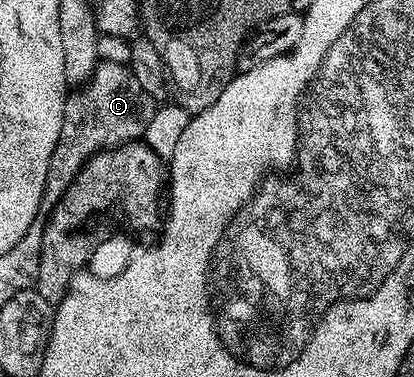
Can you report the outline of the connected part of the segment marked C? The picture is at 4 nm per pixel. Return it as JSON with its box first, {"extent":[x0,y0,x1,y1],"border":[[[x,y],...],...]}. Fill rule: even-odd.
{"extent":[42,61,155,210],"border":[[[99,61],[94,75],[81,89],[67,97],[60,140],[56,144],[56,152],[52,152],[52,164],[48,164],[42,210],[53,210],[72,184],[73,178],[94,154],[122,146],[125,142],[139,141],[148,128],[155,109],[155,99],[140,86],[129,65]]]}

